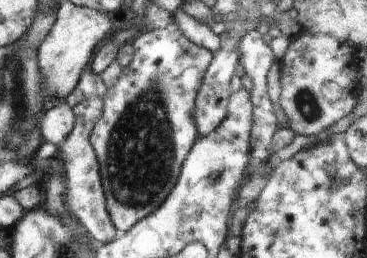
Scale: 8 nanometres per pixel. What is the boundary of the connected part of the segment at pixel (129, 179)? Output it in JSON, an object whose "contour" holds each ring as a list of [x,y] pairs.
{"contour":[[[174,22],[163,28],[142,30],[132,43],[132,61],[122,69],[118,83],[107,88],[102,115],[90,134],[110,221],[116,229],[125,233],[142,218],[156,211],[176,185],[183,161],[200,136],[194,117],[195,101],[213,58],[211,51],[186,39]]]}

